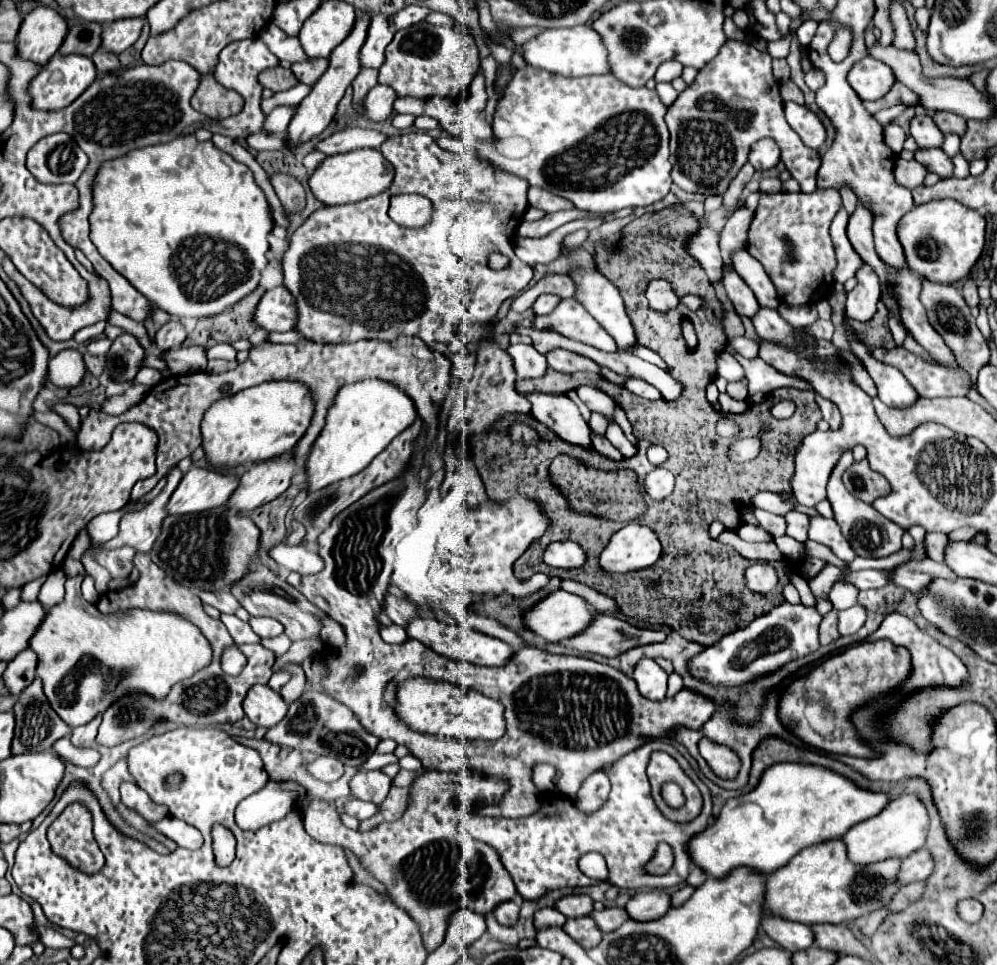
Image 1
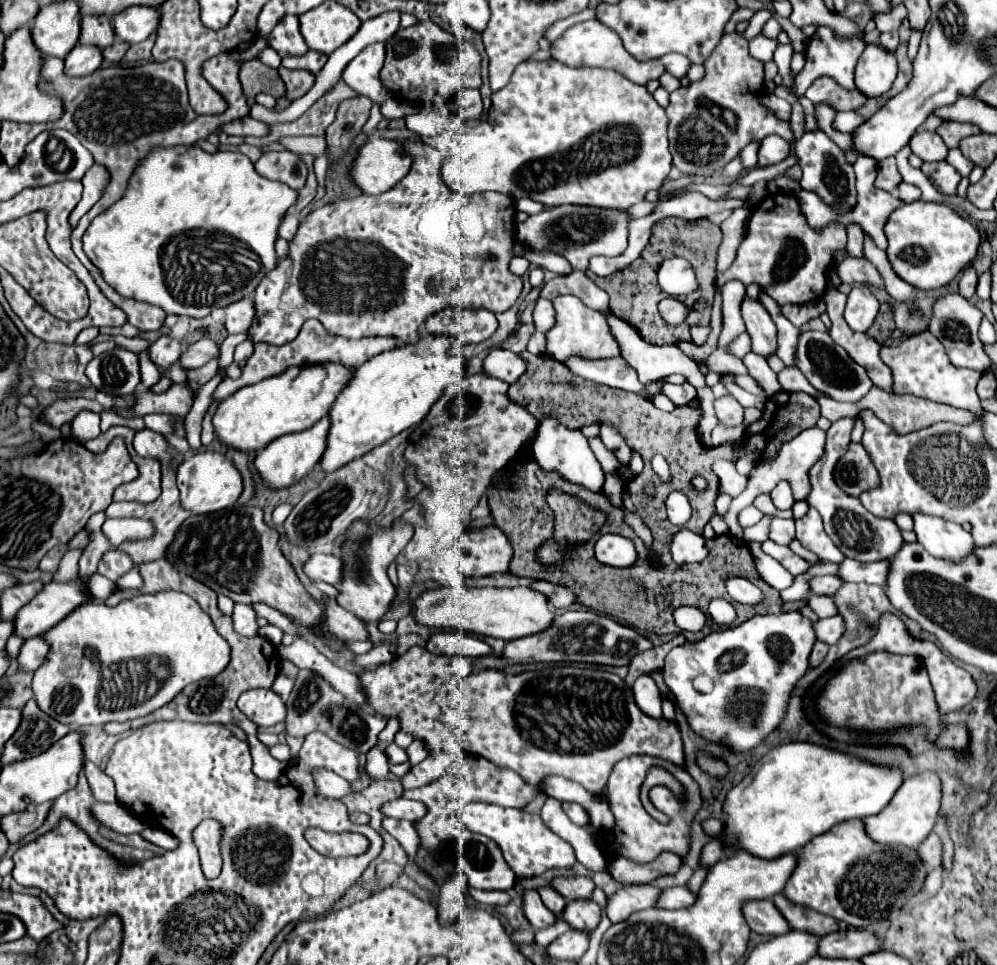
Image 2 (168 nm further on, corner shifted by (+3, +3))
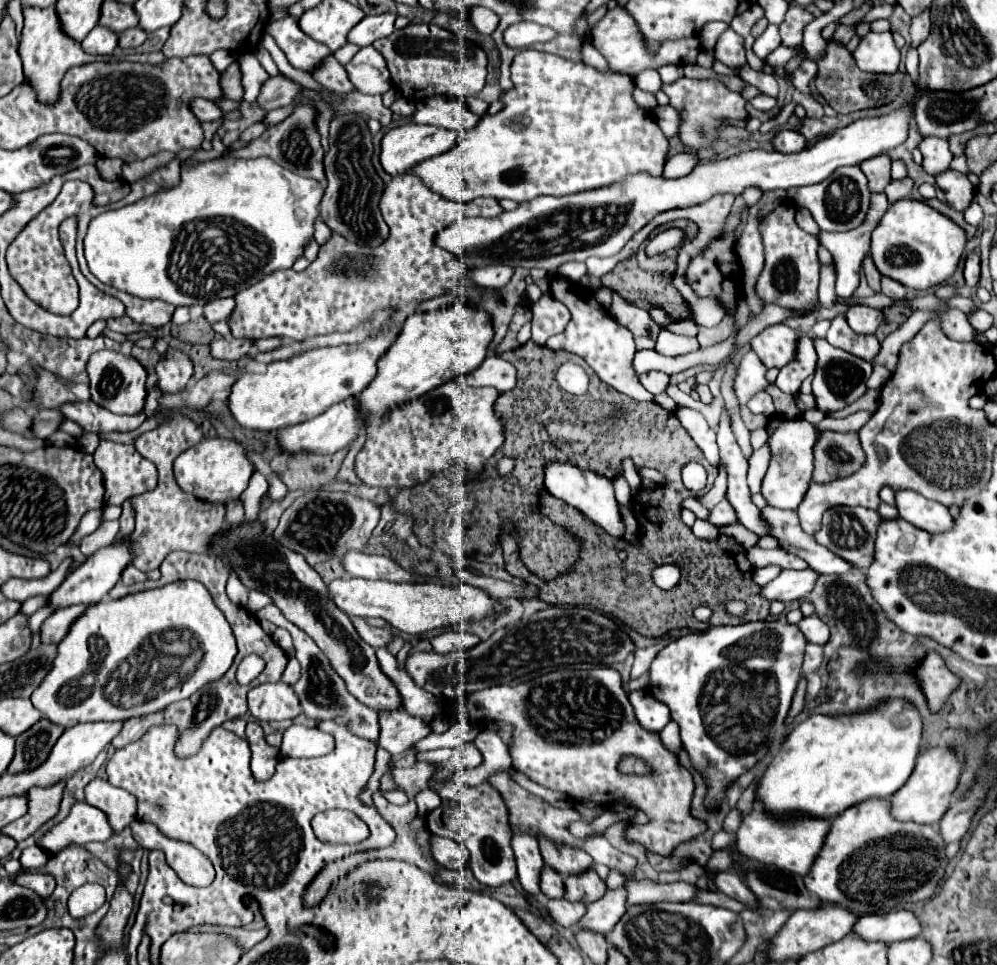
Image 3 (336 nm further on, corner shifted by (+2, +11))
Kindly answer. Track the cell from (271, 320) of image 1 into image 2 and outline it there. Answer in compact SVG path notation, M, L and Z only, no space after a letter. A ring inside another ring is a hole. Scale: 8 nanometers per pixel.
M241 299L225 307L225 327L229 333L247 333L251 321L255 319L255 301Z

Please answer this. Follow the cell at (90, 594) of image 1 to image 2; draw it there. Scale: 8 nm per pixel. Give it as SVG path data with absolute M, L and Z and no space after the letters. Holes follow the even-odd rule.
M99 573L89 576L85 580L85 585L90 595L91 599L89 602L91 603L101 603L105 601L115 589L115 584Z

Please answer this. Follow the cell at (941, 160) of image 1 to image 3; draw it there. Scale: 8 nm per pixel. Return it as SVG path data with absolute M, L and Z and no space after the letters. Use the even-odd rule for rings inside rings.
M950 169L948 173L942 173L940 177L936 177L936 183L938 183L938 187L946 193L948 205L950 205L952 209L964 213L964 211L972 205L974 185L968 181L966 175Z

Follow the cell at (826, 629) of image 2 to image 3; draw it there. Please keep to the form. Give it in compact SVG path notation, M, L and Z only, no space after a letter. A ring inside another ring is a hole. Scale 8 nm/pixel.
M816 615L812 617L804 617L800 623L798 623L802 635L806 637L808 643L818 643L818 645L824 645L830 637L828 633L828 625L824 621L820 621Z

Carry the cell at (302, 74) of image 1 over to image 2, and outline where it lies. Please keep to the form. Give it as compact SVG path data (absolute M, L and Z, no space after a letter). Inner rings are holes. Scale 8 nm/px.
M279 67L279 75L281 75L281 79L287 85L287 97L289 99L303 97L315 83L315 75L311 71L305 71L305 69Z

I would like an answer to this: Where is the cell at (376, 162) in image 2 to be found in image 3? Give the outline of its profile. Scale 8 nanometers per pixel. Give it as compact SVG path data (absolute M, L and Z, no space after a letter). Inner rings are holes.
M408 123L408 125L402 125L402 127L394 127L382 139L380 163L394 177L394 175L406 173L410 169L410 165L418 165L424 159L430 159L430 157L440 155L440 153L446 153L448 149L452 149L452 145L456 145L458 139L460 139L458 131L442 129L442 127L434 127L434 125Z

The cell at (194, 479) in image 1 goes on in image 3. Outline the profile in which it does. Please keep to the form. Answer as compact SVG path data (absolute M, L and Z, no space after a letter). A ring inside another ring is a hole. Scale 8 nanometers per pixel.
M208 437L190 447L188 451L180 453L174 461L174 475L178 485L202 501L212 503L228 503L242 495L242 491L248 487L248 481L254 473L254 465L246 453L246 449L234 441L224 437Z

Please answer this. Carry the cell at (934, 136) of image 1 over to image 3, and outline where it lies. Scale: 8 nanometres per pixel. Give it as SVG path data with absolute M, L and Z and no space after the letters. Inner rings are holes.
M926 137L920 141L920 151L924 155L922 167L928 175L936 177L944 171L950 169L950 161L952 161L952 151L948 149L948 141L940 141L936 137Z

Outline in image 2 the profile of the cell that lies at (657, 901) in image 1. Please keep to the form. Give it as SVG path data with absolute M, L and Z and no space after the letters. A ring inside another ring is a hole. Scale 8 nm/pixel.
M669 887L665 891L661 891L655 907L659 909L683 909L687 905L691 905L691 901L695 901L695 893L691 893L685 887Z

